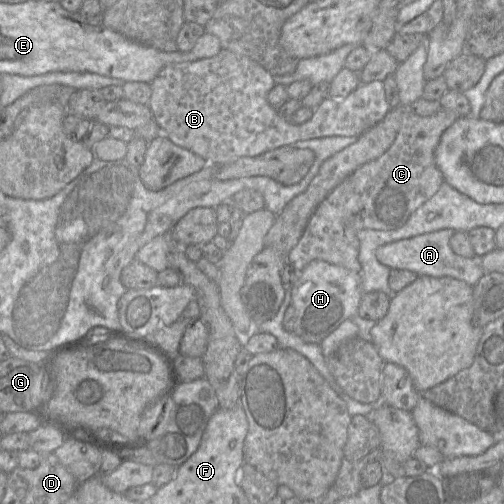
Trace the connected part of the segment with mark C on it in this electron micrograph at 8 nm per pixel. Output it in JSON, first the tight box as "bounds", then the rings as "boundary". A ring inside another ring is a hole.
{"bounds":[287,109,459,273],"boundary":[[[441,109],[429,117],[403,111],[401,127],[391,147],[379,158],[356,169],[326,196],[310,217],[299,242],[288,253],[287,262],[296,271],[301,271],[314,260],[322,260],[361,273],[358,260],[360,250],[358,232],[363,229],[398,229],[408,221],[416,209],[438,192],[444,182],[444,176],[436,164],[435,150],[442,134],[459,118],[458,113],[448,109]]]}

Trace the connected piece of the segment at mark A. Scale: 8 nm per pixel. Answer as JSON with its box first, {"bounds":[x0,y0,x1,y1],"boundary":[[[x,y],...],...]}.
{"bounds":[375,228,485,287],"boundary":[[[448,228],[398,240],[378,247],[375,255],[381,264],[391,269],[409,270],[419,276],[449,276],[474,287],[485,274],[482,267],[482,257],[466,258],[457,255],[450,247],[450,239],[456,232],[455,229]]]}

